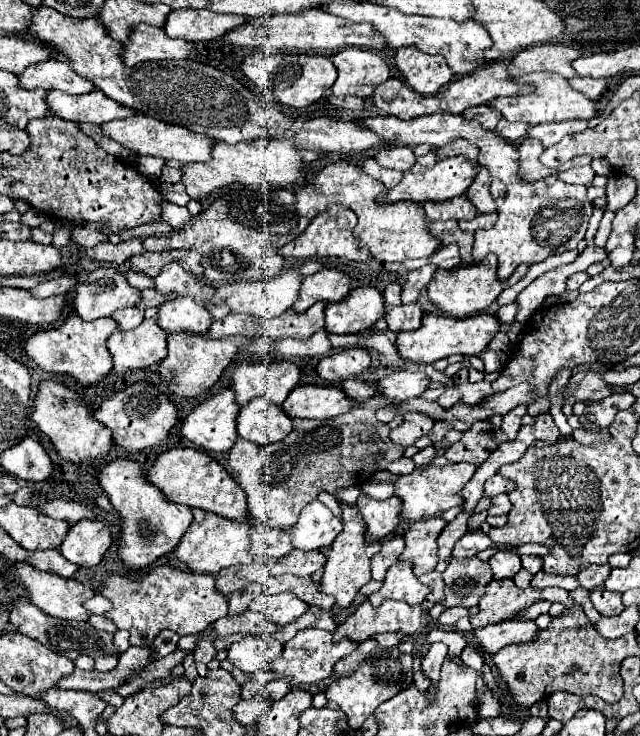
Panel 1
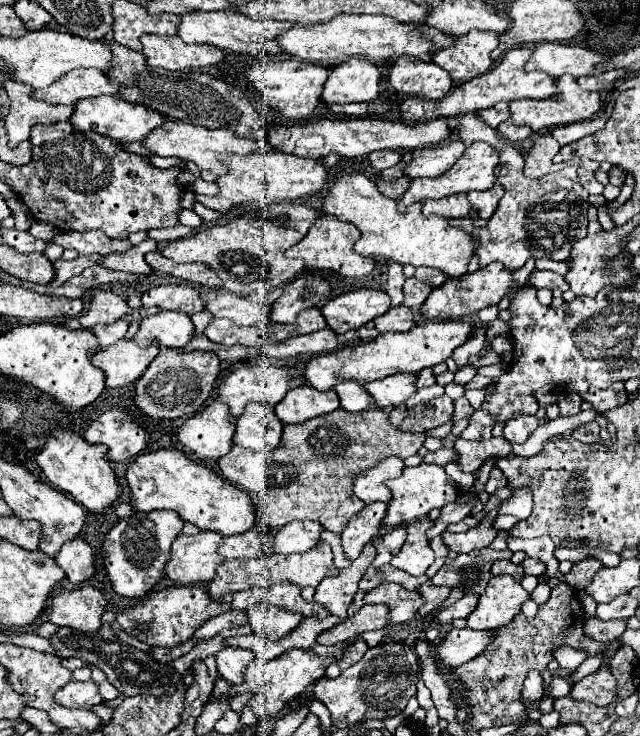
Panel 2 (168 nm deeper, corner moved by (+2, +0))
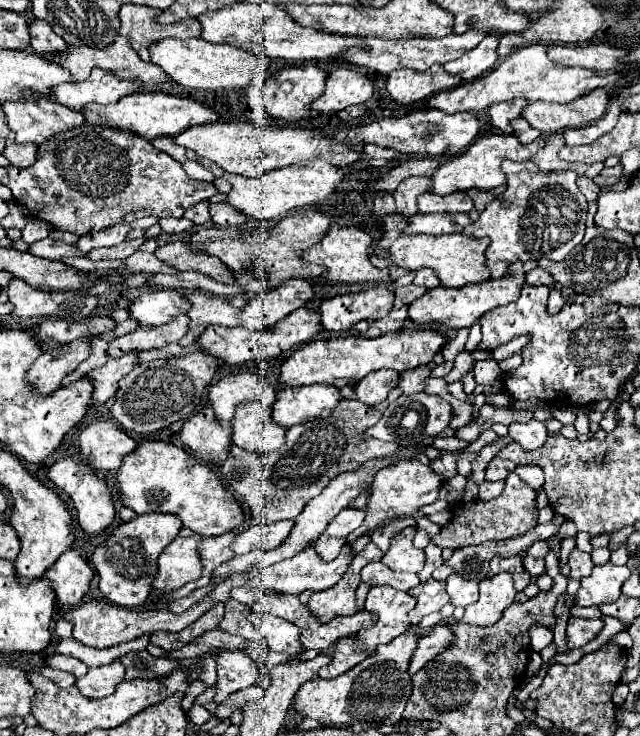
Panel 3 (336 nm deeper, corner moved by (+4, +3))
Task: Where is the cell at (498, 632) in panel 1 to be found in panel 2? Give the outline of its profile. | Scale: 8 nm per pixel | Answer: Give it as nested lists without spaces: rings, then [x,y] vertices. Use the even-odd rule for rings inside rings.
[[[449,629],[443,637],[443,643],[437,649],[437,663],[443,667],[459,667],[467,663],[475,655],[487,647],[491,641],[491,631],[475,631],[475,629]]]

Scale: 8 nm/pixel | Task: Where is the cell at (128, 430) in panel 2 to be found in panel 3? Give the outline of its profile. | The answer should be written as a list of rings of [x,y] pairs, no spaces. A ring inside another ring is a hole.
[[[93,422],[79,436],[81,454],[95,470],[117,470],[121,460],[137,450],[137,442],[115,422]]]

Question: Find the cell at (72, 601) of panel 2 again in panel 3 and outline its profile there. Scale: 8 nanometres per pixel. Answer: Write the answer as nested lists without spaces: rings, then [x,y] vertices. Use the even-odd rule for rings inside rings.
[[[233,574],[229,576],[225,582],[217,584],[203,600],[199,600],[197,604],[193,604],[189,610],[181,612],[181,614],[173,614],[167,608],[165,610],[129,610],[123,606],[115,606],[111,602],[103,602],[103,600],[87,600],[81,602],[77,608],[69,608],[63,612],[63,618],[69,620],[73,624],[73,638],[85,646],[93,646],[93,648],[109,648],[109,646],[117,646],[121,642],[133,640],[141,634],[153,634],[157,630],[169,630],[169,632],[179,632],[183,628],[187,628],[189,624],[193,624],[199,616],[203,616],[215,602],[227,602],[231,596],[231,588],[235,586],[247,586],[247,578],[241,574]]]

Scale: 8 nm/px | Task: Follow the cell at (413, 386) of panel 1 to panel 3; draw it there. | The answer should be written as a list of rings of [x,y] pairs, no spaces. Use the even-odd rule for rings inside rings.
[[[393,370],[371,372],[361,382],[355,384],[353,398],[367,406],[375,406],[381,400],[385,400],[393,388],[397,388],[397,382],[399,382],[399,374]]]

